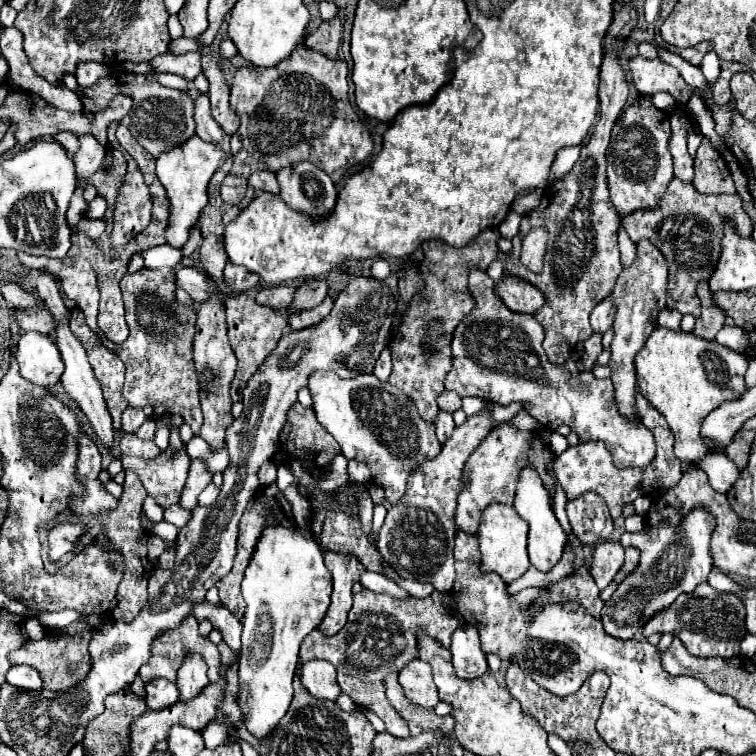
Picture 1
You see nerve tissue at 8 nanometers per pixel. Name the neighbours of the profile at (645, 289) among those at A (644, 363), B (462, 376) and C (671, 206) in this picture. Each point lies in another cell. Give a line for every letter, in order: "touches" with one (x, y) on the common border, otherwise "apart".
A: touches (636, 355)
B: touches (624, 415)
C: touches (666, 262)

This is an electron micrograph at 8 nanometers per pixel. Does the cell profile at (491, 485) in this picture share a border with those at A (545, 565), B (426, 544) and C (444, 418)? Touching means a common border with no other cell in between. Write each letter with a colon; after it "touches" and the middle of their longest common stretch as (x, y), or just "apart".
A: touches (541, 481)
B: touches (463, 476)
C: apart

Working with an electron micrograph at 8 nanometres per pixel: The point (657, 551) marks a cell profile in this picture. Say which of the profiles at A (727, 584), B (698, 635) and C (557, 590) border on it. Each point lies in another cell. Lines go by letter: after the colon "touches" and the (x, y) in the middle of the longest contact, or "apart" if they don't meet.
A: touches (709, 574)
B: touches (670, 604)
C: touches (602, 608)

